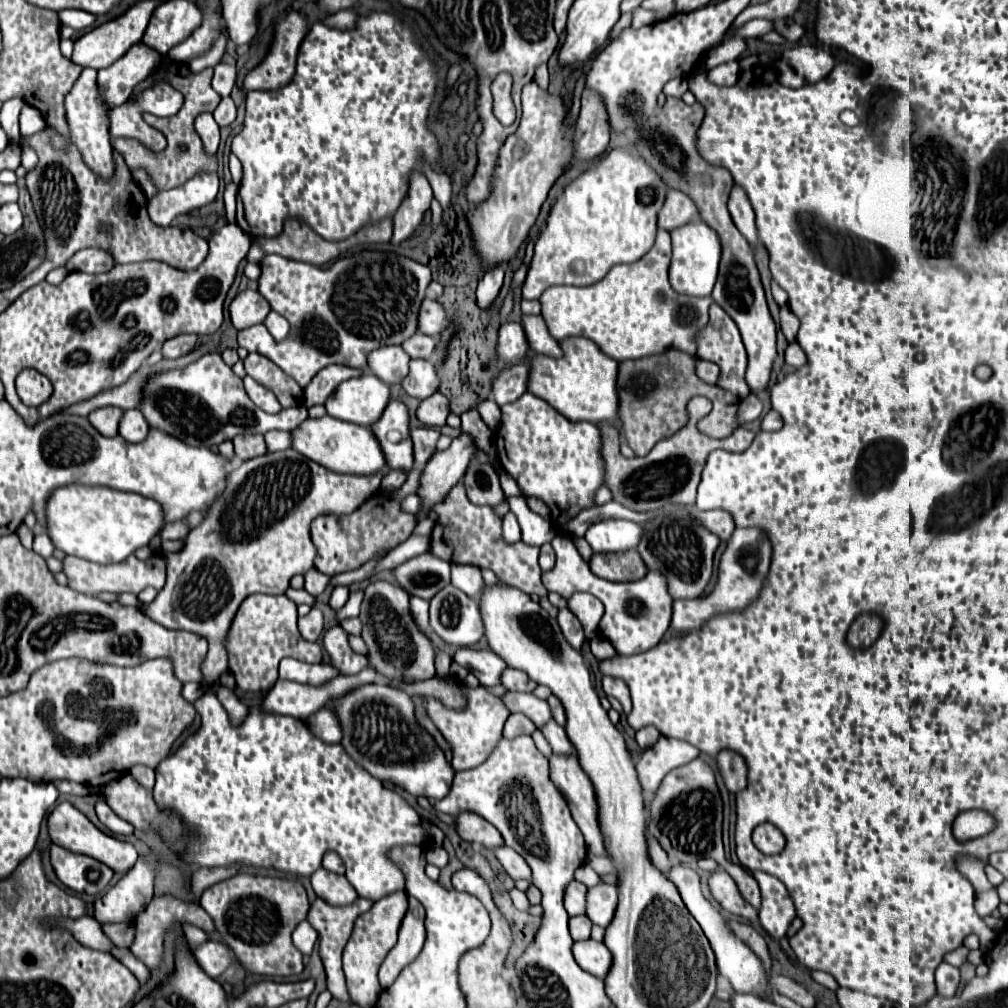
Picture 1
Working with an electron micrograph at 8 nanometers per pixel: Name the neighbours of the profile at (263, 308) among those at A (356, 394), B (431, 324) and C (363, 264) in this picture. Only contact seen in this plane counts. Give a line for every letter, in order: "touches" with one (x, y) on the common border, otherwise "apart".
A: apart
B: apart
C: touches (265, 298)

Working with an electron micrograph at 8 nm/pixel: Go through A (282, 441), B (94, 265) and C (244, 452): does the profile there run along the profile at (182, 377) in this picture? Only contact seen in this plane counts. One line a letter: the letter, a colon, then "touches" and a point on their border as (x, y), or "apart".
A: touches (276, 429)
B: apart
C: touches (248, 434)

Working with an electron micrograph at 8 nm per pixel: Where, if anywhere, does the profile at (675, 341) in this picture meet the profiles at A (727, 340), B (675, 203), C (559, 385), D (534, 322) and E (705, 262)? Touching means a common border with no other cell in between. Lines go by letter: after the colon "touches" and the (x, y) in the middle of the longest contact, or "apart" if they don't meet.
A: touches (701, 328)
B: touches (663, 228)
C: touches (592, 343)
D: touches (546, 328)
E: touches (668, 275)

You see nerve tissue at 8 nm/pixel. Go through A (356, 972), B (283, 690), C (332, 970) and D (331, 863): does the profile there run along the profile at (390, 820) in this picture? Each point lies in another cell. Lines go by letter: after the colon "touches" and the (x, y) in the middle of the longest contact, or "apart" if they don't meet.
A: touches (388, 894)
B: touches (278, 714)
C: touches (366, 898)
D: touches (338, 855)

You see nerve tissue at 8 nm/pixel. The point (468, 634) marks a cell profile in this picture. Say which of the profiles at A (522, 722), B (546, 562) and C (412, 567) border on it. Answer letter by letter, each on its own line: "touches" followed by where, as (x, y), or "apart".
A: apart
B: apart
C: touches (439, 590)

